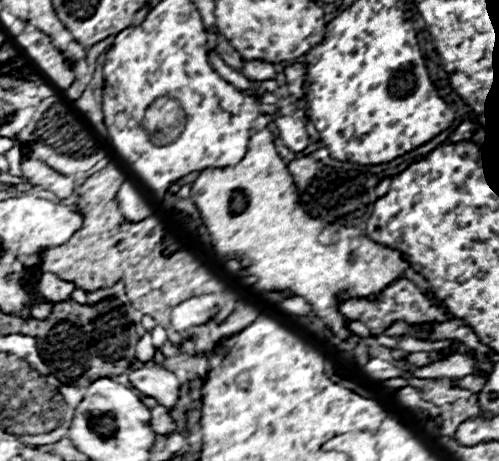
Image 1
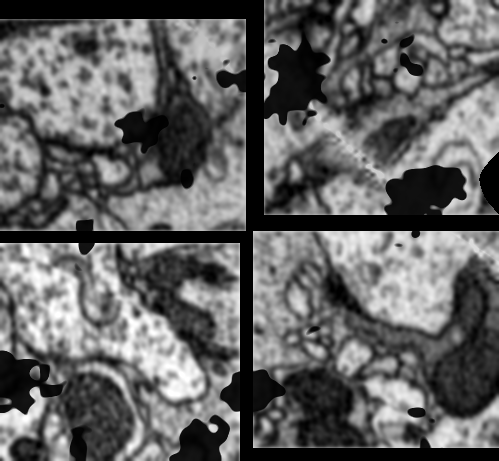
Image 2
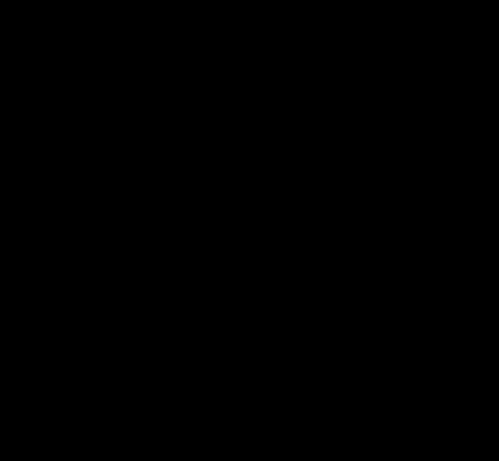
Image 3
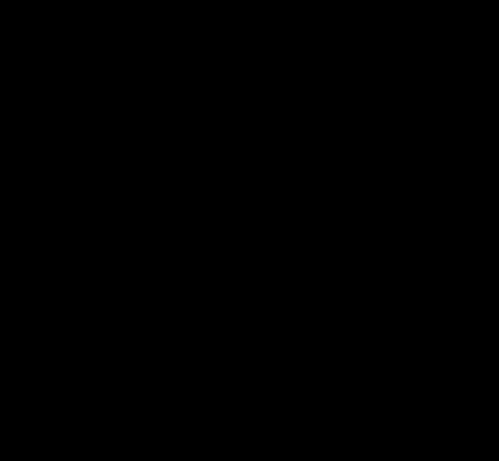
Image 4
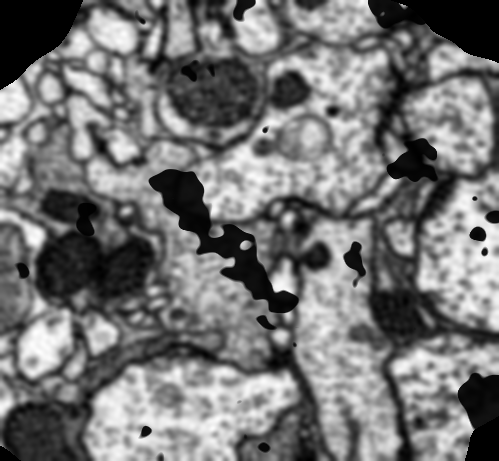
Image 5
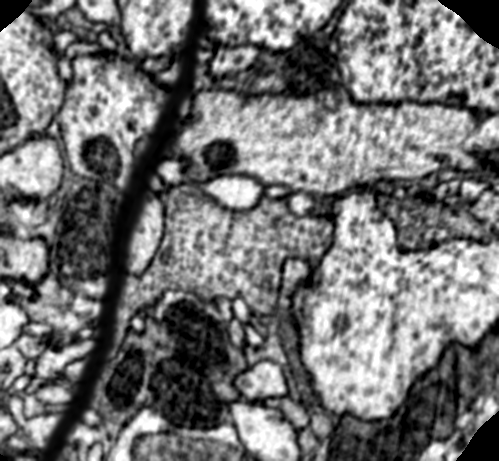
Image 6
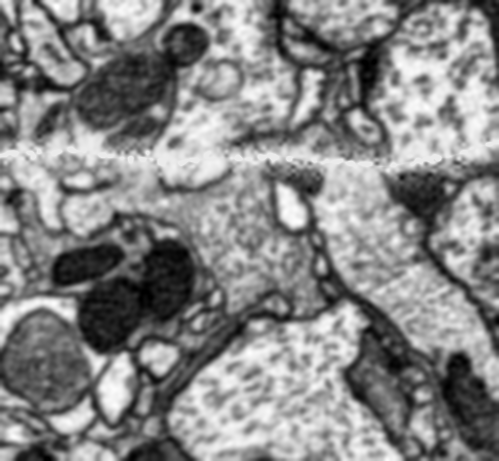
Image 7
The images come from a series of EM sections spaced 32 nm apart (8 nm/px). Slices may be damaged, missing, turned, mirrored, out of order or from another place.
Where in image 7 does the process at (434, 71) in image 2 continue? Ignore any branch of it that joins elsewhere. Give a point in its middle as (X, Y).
(411, 447)

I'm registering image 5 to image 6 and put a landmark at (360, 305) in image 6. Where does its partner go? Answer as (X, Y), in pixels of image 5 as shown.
(187, 412)

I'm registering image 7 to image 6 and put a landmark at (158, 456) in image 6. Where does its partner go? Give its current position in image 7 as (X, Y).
(41, 333)

